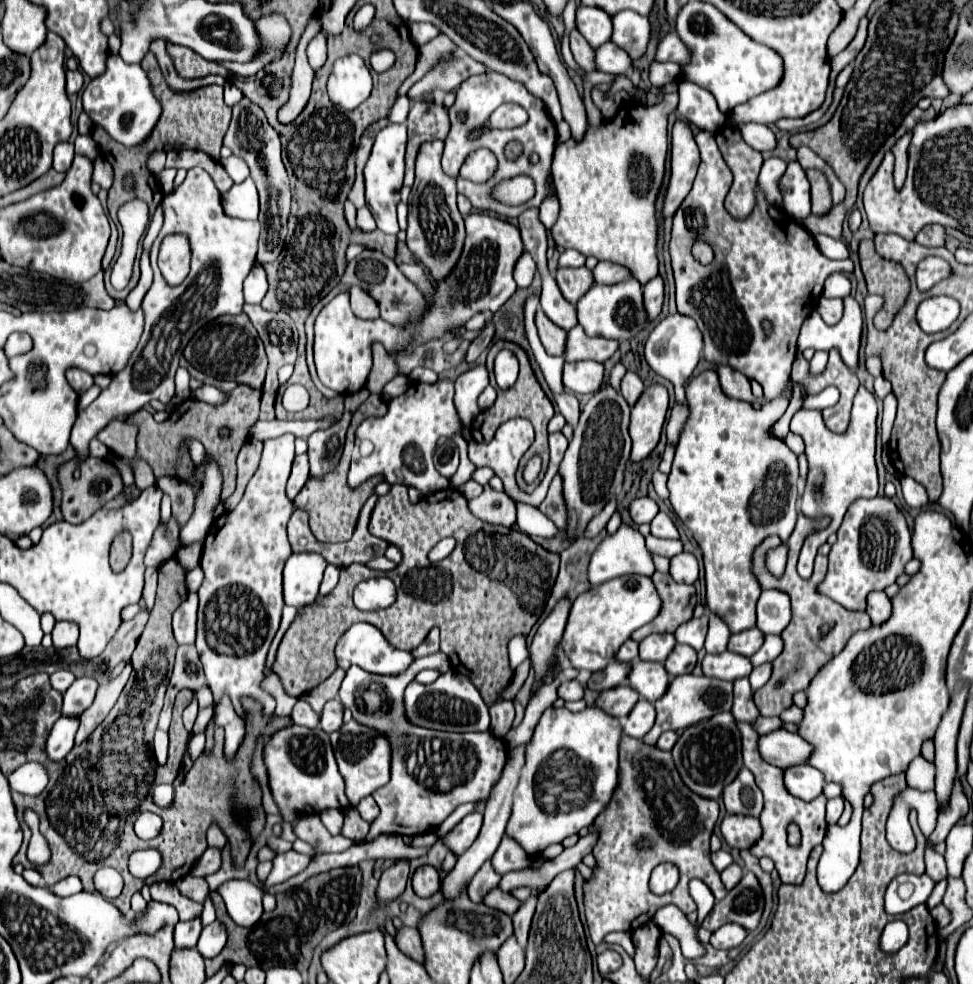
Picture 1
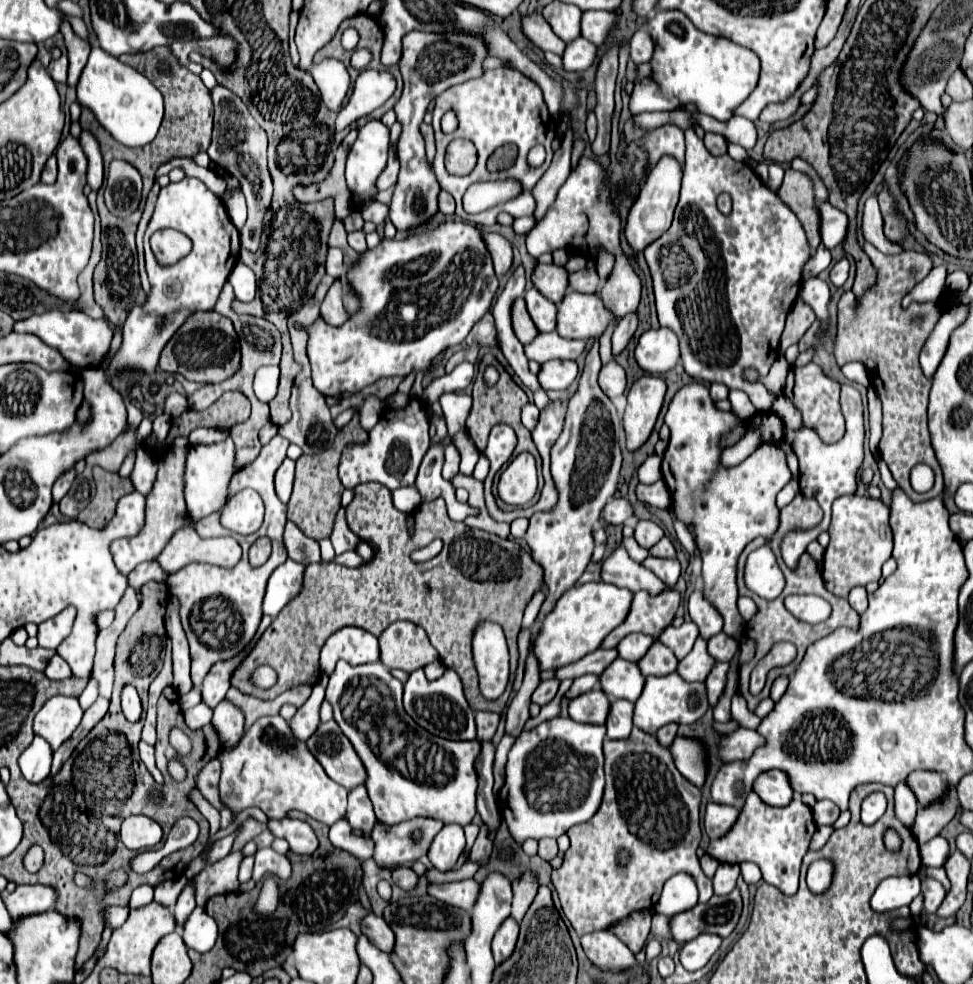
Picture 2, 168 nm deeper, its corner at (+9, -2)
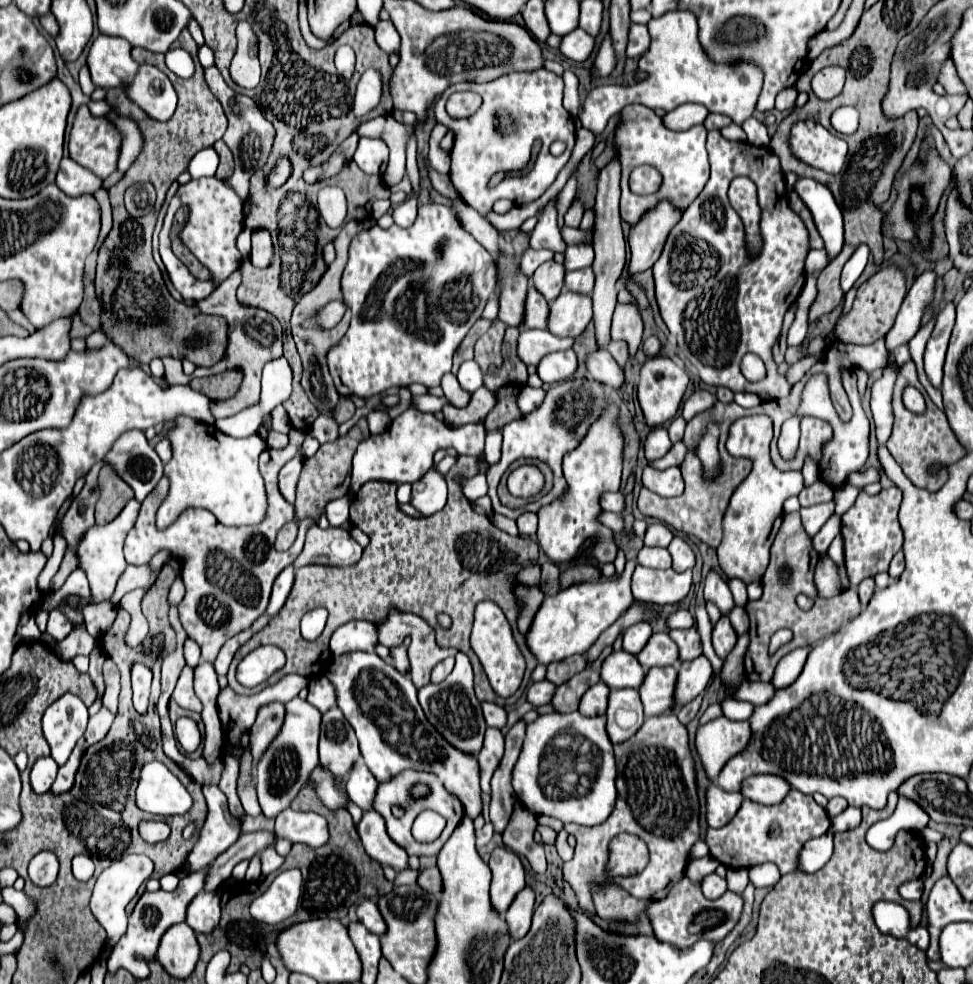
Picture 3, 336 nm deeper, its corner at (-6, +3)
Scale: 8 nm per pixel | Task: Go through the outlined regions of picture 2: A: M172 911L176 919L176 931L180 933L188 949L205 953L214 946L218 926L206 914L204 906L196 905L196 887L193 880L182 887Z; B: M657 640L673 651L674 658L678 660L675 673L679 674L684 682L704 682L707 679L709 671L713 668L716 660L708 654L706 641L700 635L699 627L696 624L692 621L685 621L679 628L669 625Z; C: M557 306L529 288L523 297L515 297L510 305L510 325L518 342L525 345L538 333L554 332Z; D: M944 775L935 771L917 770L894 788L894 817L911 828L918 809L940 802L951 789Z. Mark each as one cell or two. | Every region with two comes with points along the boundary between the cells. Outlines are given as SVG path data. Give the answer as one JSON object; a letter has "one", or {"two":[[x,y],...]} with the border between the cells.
{"A":{"two":[[196,905],[181,924],[181,933]]},"B":{"two":[[699,634],[695,638],[690,651],[678,661]]},"C":{"two":[[523,297],[526,312],[538,332]]},"D":{"two":[[905,781],[905,784],[916,800],[918,808]]}}

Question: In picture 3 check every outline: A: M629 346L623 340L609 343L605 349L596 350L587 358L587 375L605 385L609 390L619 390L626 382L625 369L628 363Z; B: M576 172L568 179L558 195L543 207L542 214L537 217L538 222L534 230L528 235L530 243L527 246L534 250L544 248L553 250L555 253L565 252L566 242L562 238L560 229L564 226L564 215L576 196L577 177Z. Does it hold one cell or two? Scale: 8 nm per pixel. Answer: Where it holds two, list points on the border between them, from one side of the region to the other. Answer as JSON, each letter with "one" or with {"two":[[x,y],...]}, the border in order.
{"A":{"two":[[605,347],[615,360],[623,366]]},"B":{"two":[[556,196],[555,207],[557,209],[557,227],[559,229]]}}

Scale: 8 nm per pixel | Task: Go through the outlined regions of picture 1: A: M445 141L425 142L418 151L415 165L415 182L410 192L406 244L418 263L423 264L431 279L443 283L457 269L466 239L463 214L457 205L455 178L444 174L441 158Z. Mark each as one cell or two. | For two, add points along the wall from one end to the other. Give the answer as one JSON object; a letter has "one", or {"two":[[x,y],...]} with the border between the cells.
{"A":"one"}

